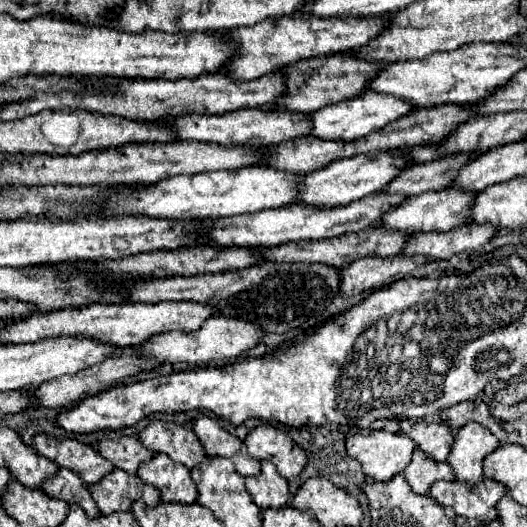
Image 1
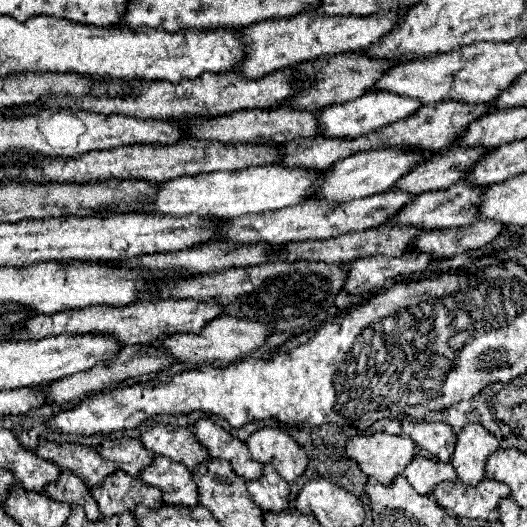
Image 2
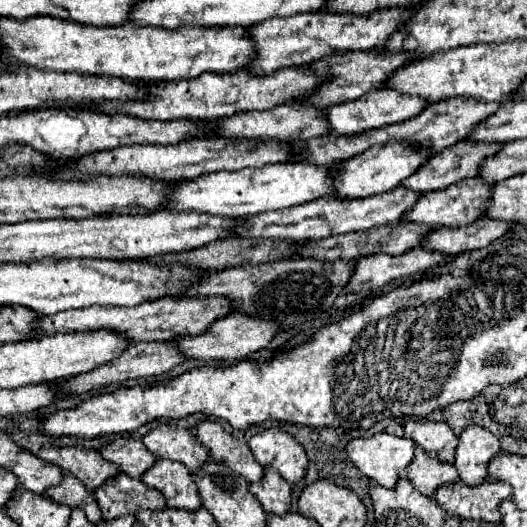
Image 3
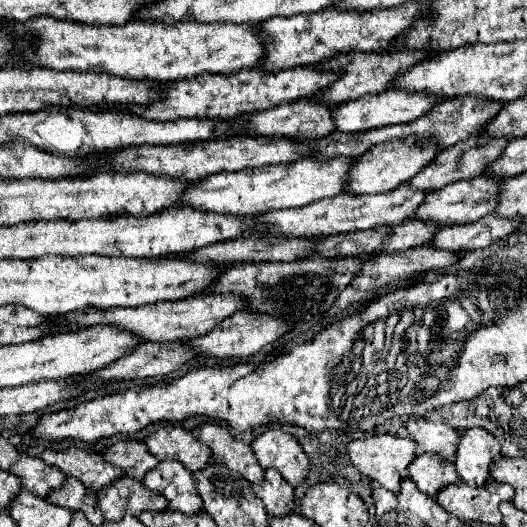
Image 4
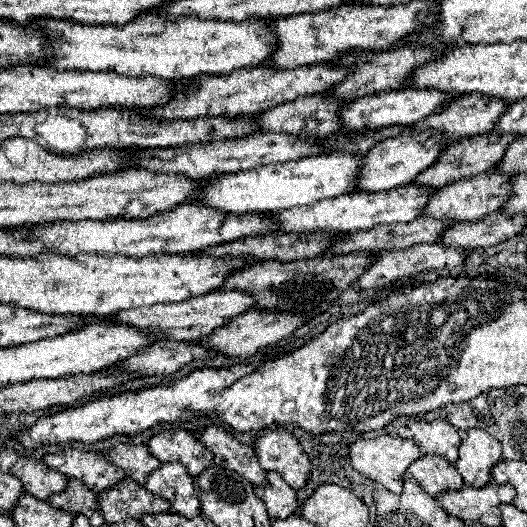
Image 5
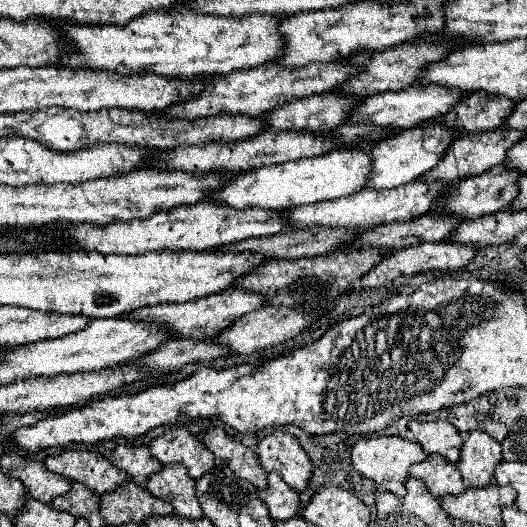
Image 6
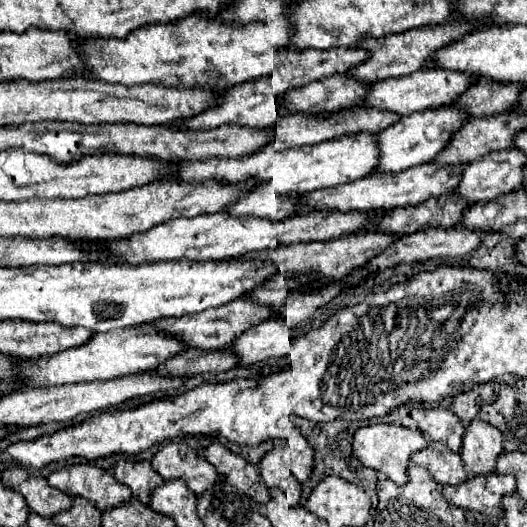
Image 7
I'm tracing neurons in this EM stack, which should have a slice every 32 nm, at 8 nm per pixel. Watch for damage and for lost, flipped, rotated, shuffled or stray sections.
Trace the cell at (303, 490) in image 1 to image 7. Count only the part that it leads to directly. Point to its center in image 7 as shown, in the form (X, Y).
(343, 504)

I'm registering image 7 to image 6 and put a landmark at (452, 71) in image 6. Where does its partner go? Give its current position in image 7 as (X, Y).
(452, 58)

